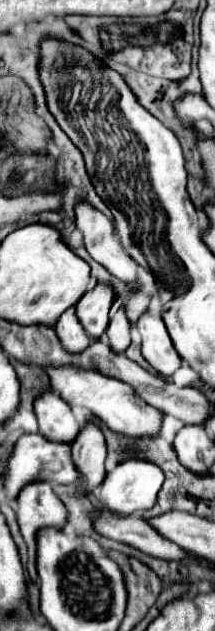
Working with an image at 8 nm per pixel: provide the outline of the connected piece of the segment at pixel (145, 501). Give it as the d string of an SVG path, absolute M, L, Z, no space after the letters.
M126 460L106 474L98 490L98 498L102 500L106 510L118 516L132 516L136 512L150 510L156 504L156 494L162 488L162 482L164 482L164 474L158 466L142 460Z

